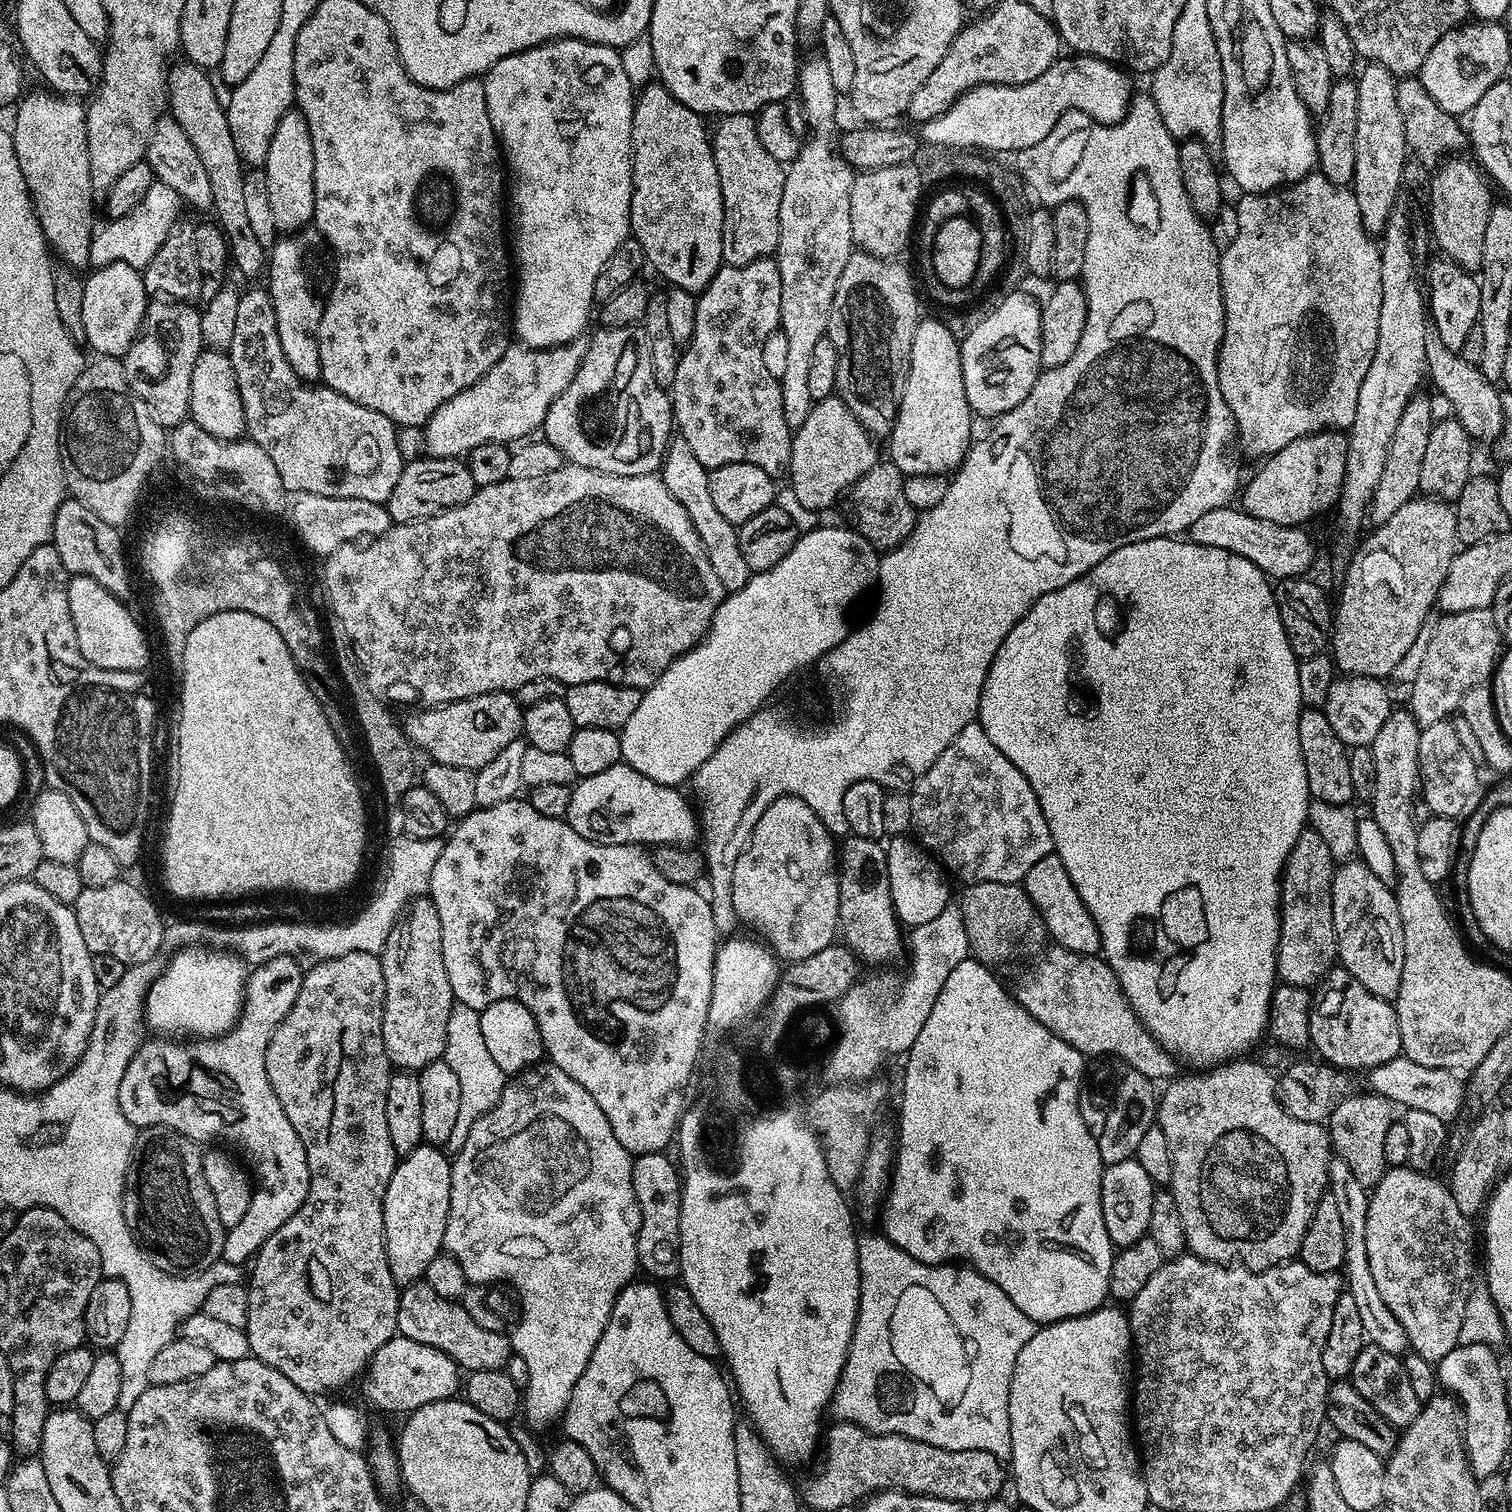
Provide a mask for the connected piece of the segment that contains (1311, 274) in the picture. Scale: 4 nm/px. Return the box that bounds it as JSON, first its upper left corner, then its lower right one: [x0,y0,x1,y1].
[1216,170,1382,458]

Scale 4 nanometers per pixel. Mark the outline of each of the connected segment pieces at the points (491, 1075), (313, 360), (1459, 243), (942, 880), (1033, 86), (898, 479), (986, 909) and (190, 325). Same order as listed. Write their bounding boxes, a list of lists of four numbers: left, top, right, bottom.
[[442,1003,506,1154],[266,234,322,382],[1428,158,1494,270],[886,835,950,926],[918,54,1134,154],[850,462,917,550],[958,882,1048,966],[122,298,205,430]]

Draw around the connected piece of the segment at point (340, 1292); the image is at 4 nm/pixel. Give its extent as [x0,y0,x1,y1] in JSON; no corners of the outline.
[246,952,401,1394]

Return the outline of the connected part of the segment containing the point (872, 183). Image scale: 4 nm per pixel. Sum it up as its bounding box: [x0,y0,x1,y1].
[850,162,922,258]

